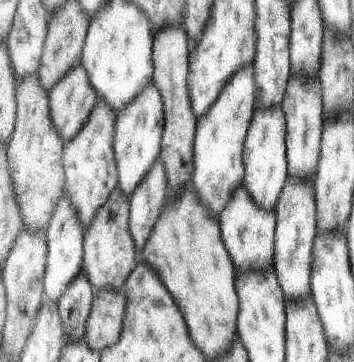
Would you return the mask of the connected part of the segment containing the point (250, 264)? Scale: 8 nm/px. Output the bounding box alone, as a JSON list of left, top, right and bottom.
[219,185,277,273]

